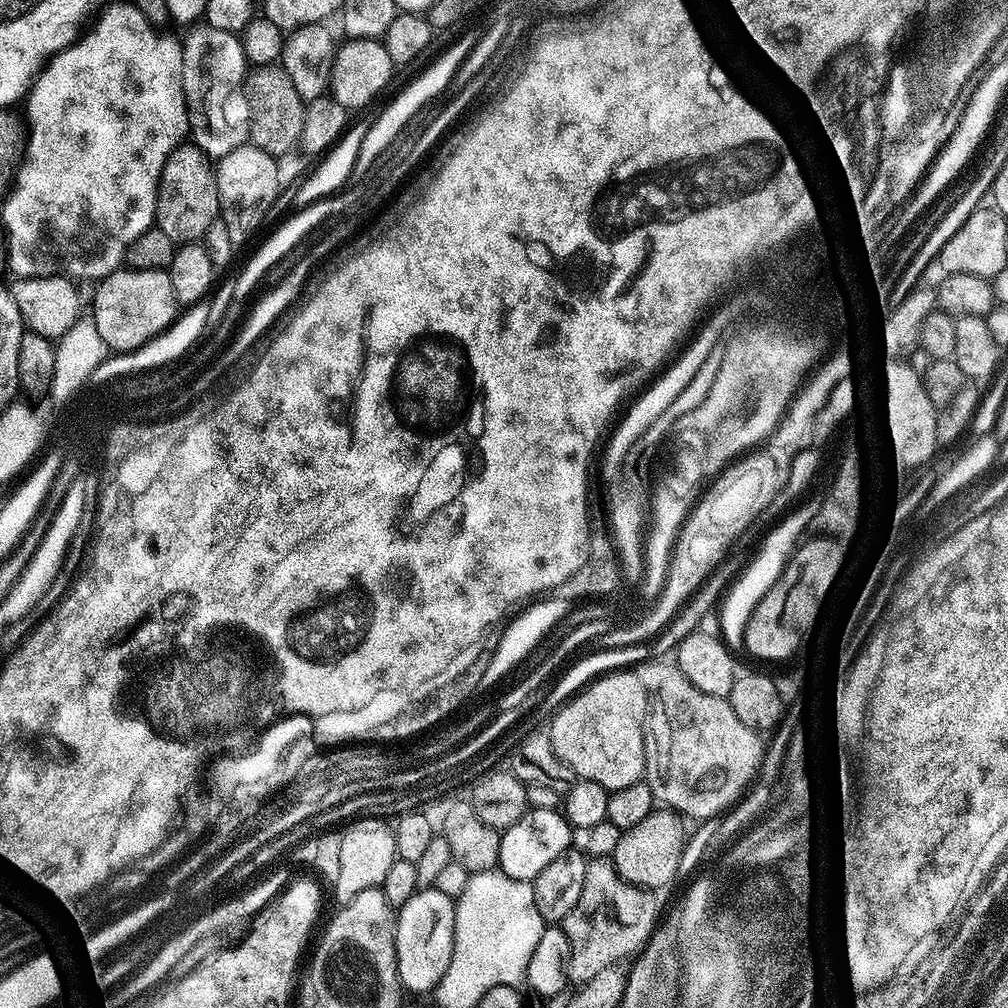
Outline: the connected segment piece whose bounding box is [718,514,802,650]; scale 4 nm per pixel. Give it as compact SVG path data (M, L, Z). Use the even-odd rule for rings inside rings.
M793 514L785 515L780 521L782 528L777 530L772 526L767 531L767 535L765 534L761 539L766 548L757 551L756 560L753 563L751 561L740 576L733 581L719 605L720 629L718 630L721 639L728 645L729 649L736 650L736 647L739 649L743 645L745 626L752 616L753 609L757 602L765 596L766 590L772 587L773 582L779 576L779 568L784 566L799 543L800 537L798 538L798 536L802 530Z

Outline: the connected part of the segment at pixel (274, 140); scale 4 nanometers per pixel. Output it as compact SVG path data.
M260 66L247 77L246 89L252 99L252 136L251 143L258 145L277 158L283 158L292 147L300 144L300 135L304 125L306 102L294 90L294 82L280 66Z

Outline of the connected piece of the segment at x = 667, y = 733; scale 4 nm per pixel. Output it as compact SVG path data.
M644 662L635 669L638 682L648 693L648 712L644 715L644 780L652 791L653 801L681 817L694 821L719 817L728 812L744 796L760 768L765 741L760 741L757 729L738 722L723 696L711 696L698 690L675 663Z

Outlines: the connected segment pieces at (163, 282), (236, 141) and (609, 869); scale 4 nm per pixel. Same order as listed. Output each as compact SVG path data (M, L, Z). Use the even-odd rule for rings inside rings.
M121 266L95 285L96 293L90 296L90 315L96 327L95 335L113 353L132 352L142 348L167 331L178 316L171 271L163 268L142 270Z
M196 26L189 32L192 33L182 40L182 86L188 107L190 140L208 158L221 158L242 143L241 137L236 137L228 125L227 104L232 91L246 80L244 46L241 37L234 32L207 26Z
M589 859L582 894L574 910L562 921L568 939L568 978L573 985L590 982L598 970L606 970L627 952L640 952L653 934L652 896L651 891L623 880L611 859Z

